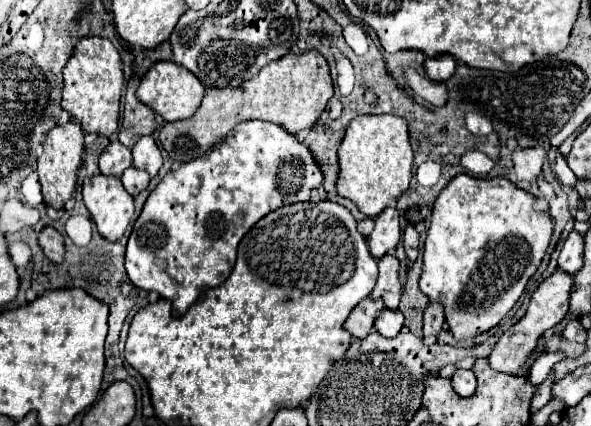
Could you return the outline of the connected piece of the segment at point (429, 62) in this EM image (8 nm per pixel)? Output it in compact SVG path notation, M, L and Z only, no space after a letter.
M444 53L438 57L428 57L424 61L424 69L432 81L446 81L456 69L456 61L452 59L452 55Z

